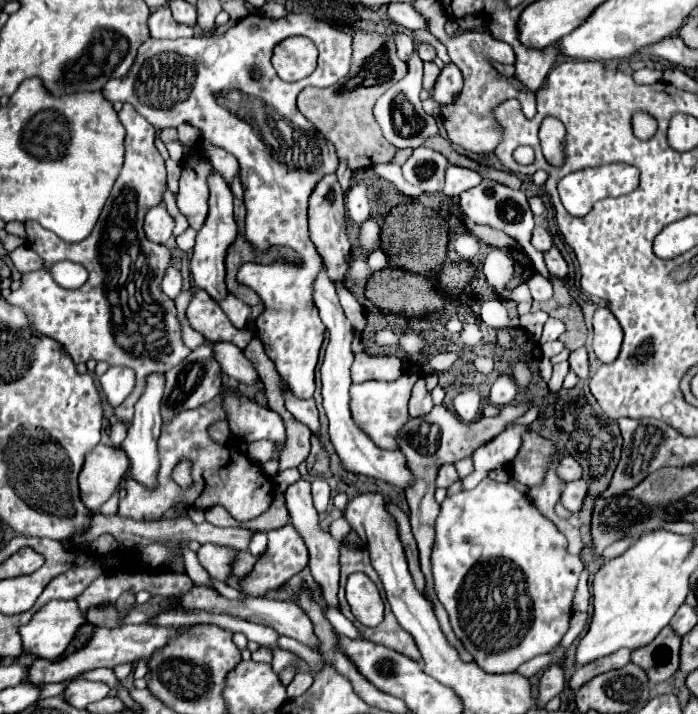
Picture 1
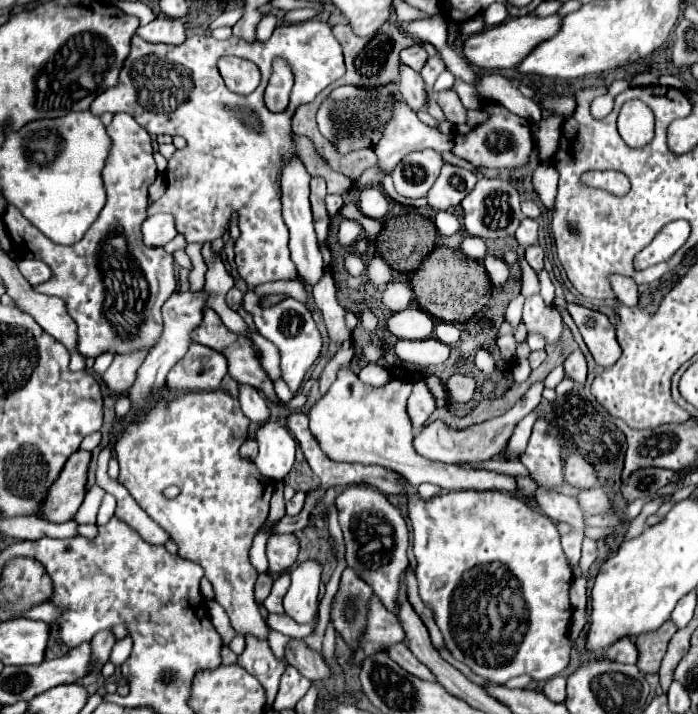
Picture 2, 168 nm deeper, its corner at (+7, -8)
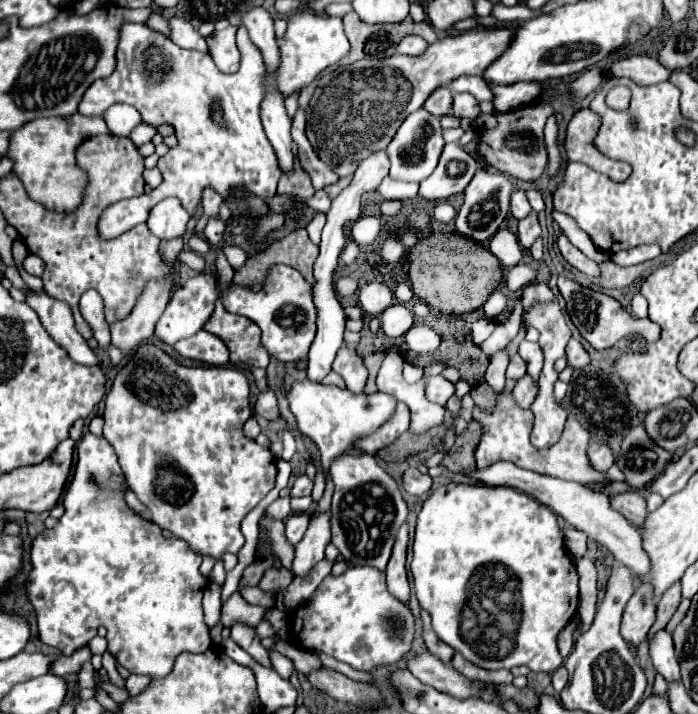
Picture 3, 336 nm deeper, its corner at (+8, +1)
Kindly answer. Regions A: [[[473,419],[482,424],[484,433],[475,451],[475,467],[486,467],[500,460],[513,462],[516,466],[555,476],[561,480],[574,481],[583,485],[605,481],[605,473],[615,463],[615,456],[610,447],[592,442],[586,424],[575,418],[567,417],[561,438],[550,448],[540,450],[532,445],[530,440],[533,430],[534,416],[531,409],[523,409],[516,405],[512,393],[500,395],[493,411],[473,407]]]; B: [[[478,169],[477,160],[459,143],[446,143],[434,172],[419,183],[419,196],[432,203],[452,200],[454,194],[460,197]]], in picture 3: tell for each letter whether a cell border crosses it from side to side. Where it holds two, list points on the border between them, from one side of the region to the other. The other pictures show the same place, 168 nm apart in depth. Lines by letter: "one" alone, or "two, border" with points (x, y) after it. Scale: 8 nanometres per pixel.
A: two, border (591, 441), (586, 448), (588, 463), (593, 469), (604, 473)
B: one

